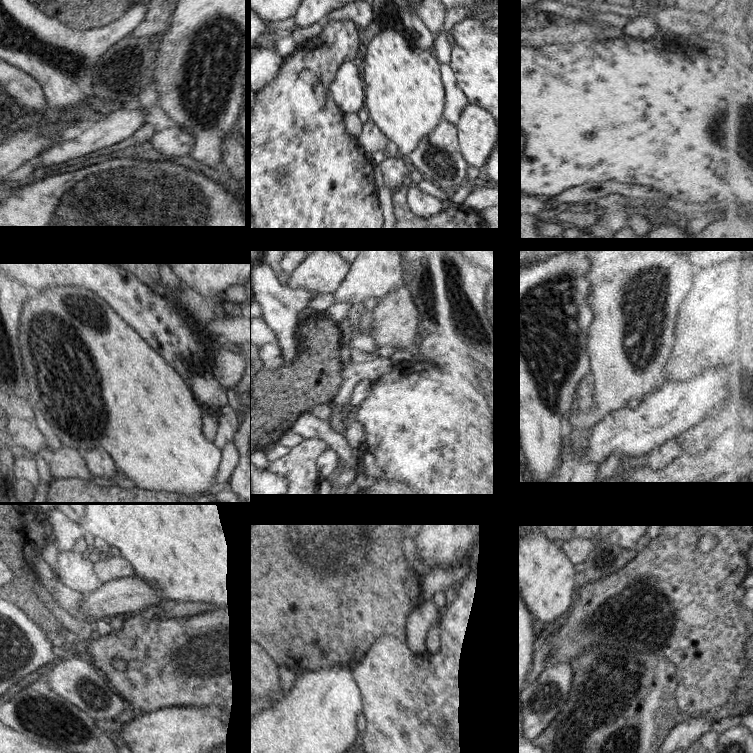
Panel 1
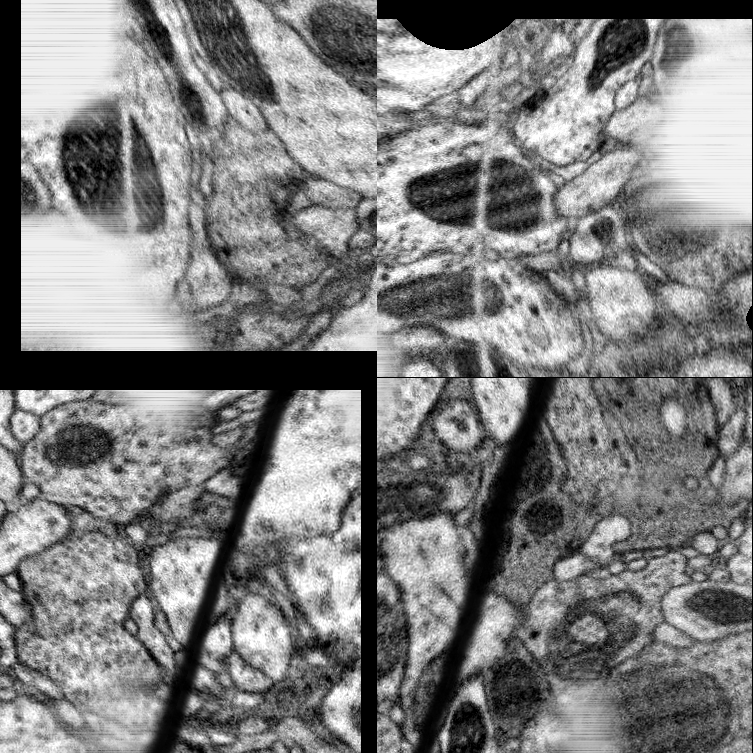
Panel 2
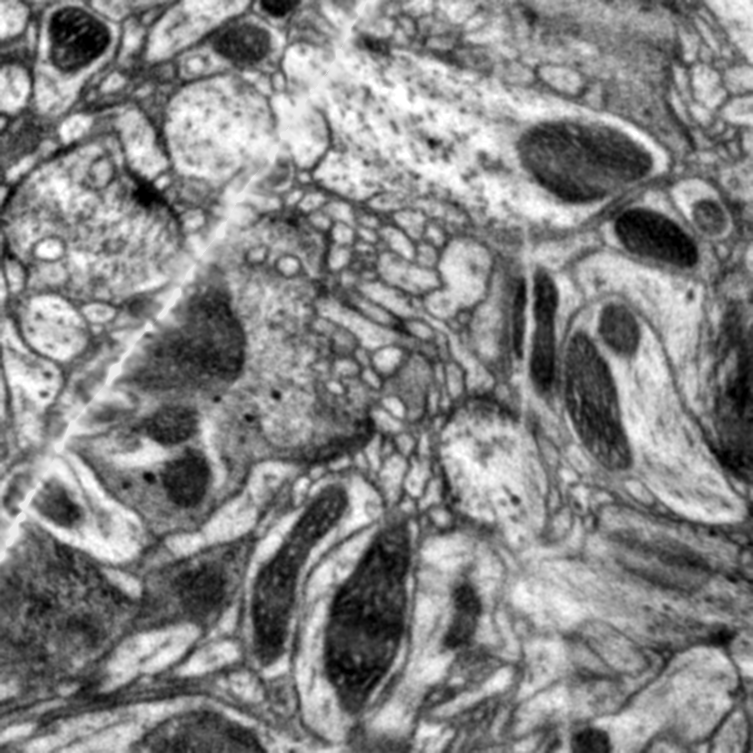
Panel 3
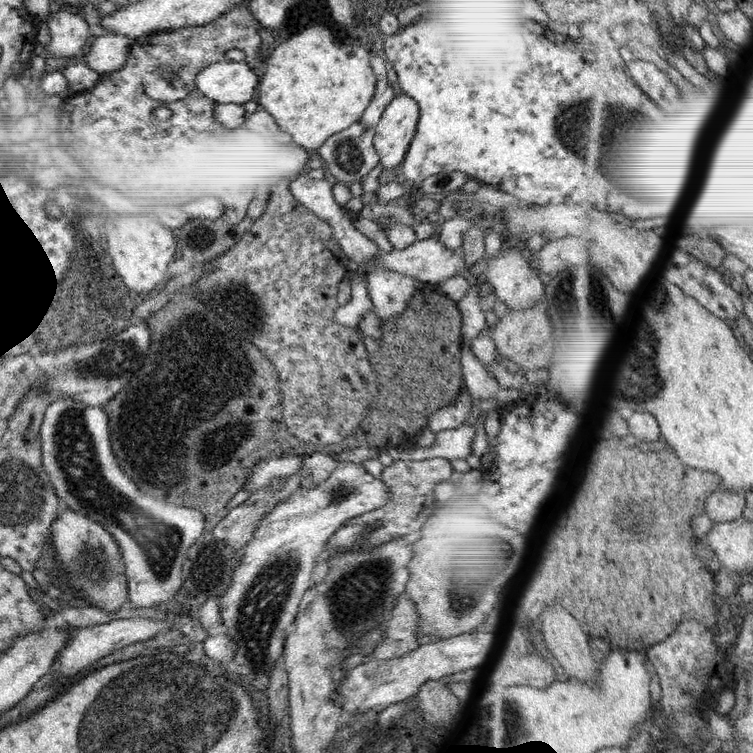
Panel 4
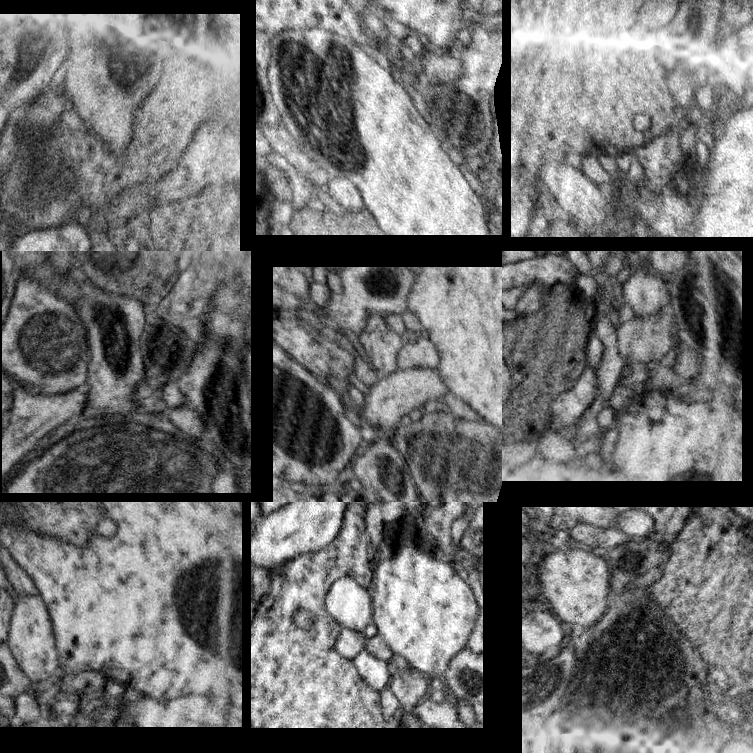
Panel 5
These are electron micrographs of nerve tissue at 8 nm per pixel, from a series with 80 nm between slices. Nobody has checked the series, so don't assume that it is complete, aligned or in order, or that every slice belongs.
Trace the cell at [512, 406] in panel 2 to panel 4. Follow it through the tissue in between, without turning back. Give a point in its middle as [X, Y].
[140, 246]

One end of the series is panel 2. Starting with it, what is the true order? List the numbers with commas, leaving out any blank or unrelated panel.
2, 5, 4, 1, 3

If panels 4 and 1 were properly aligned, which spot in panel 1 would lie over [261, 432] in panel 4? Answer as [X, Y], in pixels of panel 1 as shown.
[659, 721]

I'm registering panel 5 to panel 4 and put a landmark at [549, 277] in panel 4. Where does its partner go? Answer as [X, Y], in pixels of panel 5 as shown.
[674, 270]

